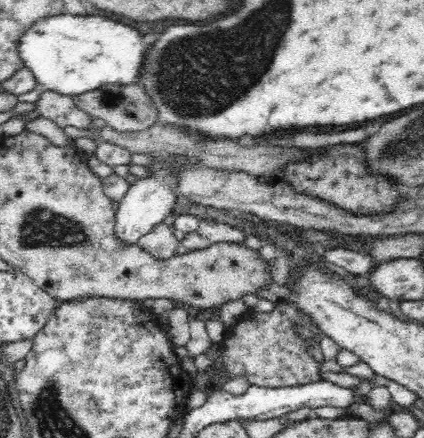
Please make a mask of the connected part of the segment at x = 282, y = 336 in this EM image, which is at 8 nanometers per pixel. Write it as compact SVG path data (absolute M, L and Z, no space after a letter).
M294 306L271 314L256 314L252 320L240 320L231 327L221 343L223 354L220 362L228 370L226 377L232 379L239 373L246 373L250 384L271 388L298 386L320 380L319 363L305 349L312 341L301 341L292 330L293 322L314 328L302 314L294 310Z

